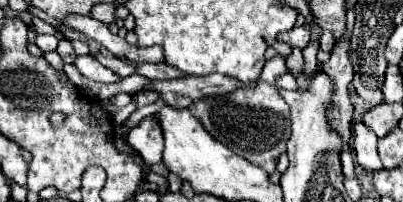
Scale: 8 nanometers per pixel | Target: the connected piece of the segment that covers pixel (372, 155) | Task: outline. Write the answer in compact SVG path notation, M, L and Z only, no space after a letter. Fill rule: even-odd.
M355 124L353 132L355 132L353 148L355 148L355 156L357 156L359 166L367 172L381 170L383 166L381 166L381 160L379 160L379 154L377 154L377 136L375 136L375 132L365 128L363 124Z

